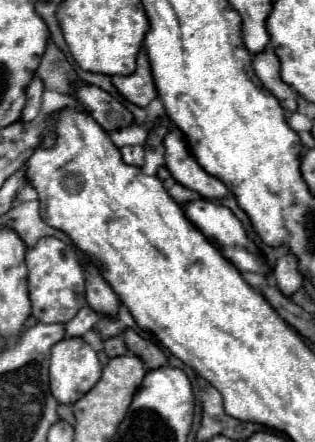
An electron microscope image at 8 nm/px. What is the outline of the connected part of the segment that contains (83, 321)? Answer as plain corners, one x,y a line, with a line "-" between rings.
84,306
82,310
78,310
78,314
66,324
66,336
84,336
96,322
100,320
100,314
94,312
90,306

